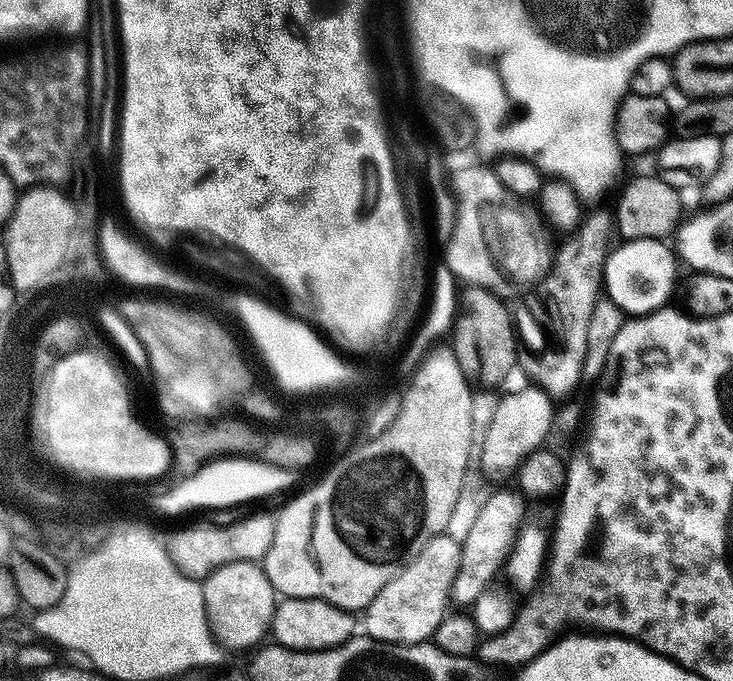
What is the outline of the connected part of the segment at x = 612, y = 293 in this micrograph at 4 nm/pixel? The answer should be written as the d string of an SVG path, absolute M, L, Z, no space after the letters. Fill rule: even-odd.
M625 240L609 251L604 263L603 291L621 313L629 317L645 316L647 312L659 312L669 303L672 287L676 284L678 257L664 240Z

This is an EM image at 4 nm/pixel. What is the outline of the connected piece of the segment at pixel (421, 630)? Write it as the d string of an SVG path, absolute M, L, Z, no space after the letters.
M448 535L435 536L397 576L390 578L390 582L386 582L386 586L382 586L378 594L374 594L374 598L362 612L363 635L368 636L371 640L379 640L383 645L423 644L435 637L438 626L446 617L447 609L445 608L450 602L454 574L458 574L458 562L460 561L460 540Z

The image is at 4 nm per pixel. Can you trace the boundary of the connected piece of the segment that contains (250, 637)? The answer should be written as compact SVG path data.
M247 560L222 566L206 577L202 587L207 621L211 624L213 633L225 645L233 644L236 648L251 649L269 635L278 593L272 589L272 584L259 563Z

